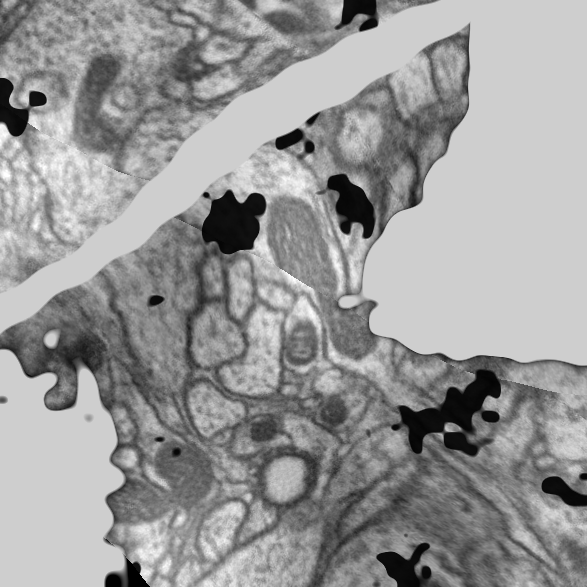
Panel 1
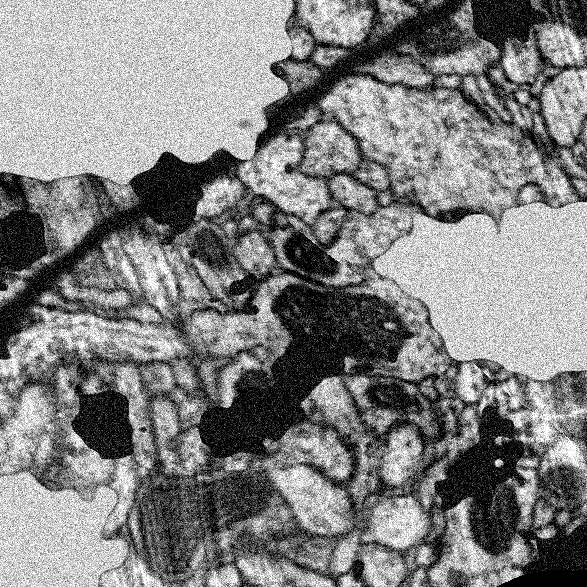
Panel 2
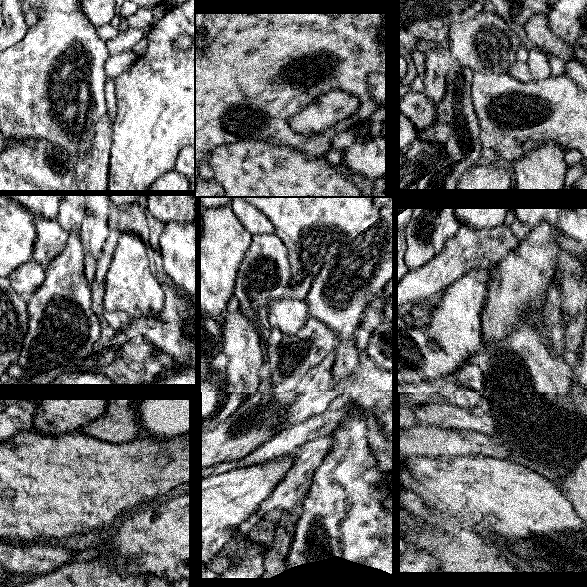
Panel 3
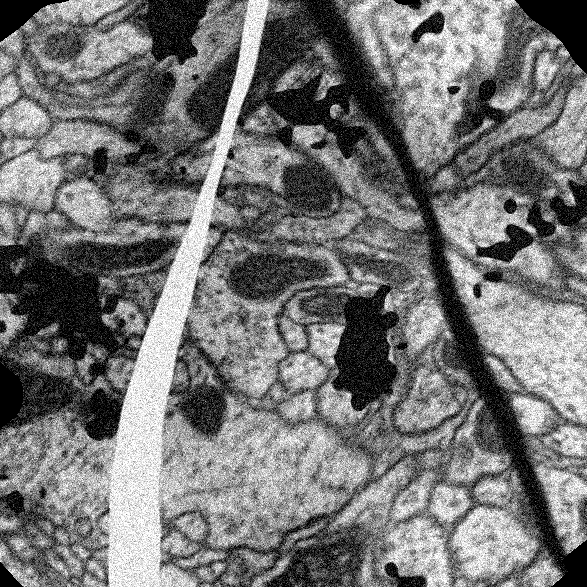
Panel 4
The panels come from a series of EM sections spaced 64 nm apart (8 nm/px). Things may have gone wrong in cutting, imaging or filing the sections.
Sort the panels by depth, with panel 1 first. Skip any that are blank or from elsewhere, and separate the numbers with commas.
1, 2, 3, 4

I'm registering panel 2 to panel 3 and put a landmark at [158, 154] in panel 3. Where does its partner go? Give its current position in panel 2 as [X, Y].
[381, 140]

